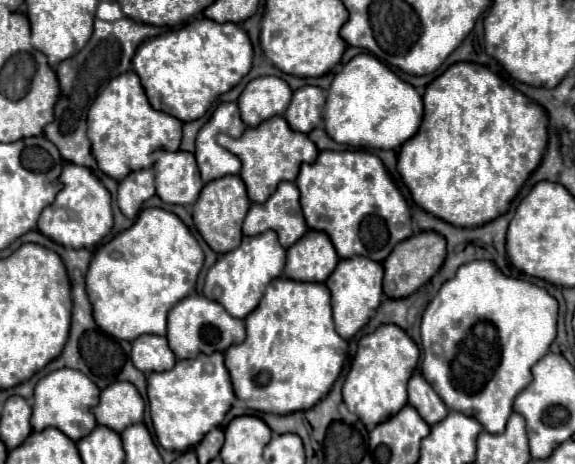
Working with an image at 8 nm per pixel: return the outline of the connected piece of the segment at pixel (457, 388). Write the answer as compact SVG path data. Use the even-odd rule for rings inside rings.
M492 261L466 263L440 287L422 315L422 375L440 399L444 399L448 409L472 415L488 433L500 433L512 413L516 395L532 381L532 365L548 353L548 347L556 337L556 317L558 303L546 289L522 279L504 277ZM434 343L442 347L440 355L432 353Z

